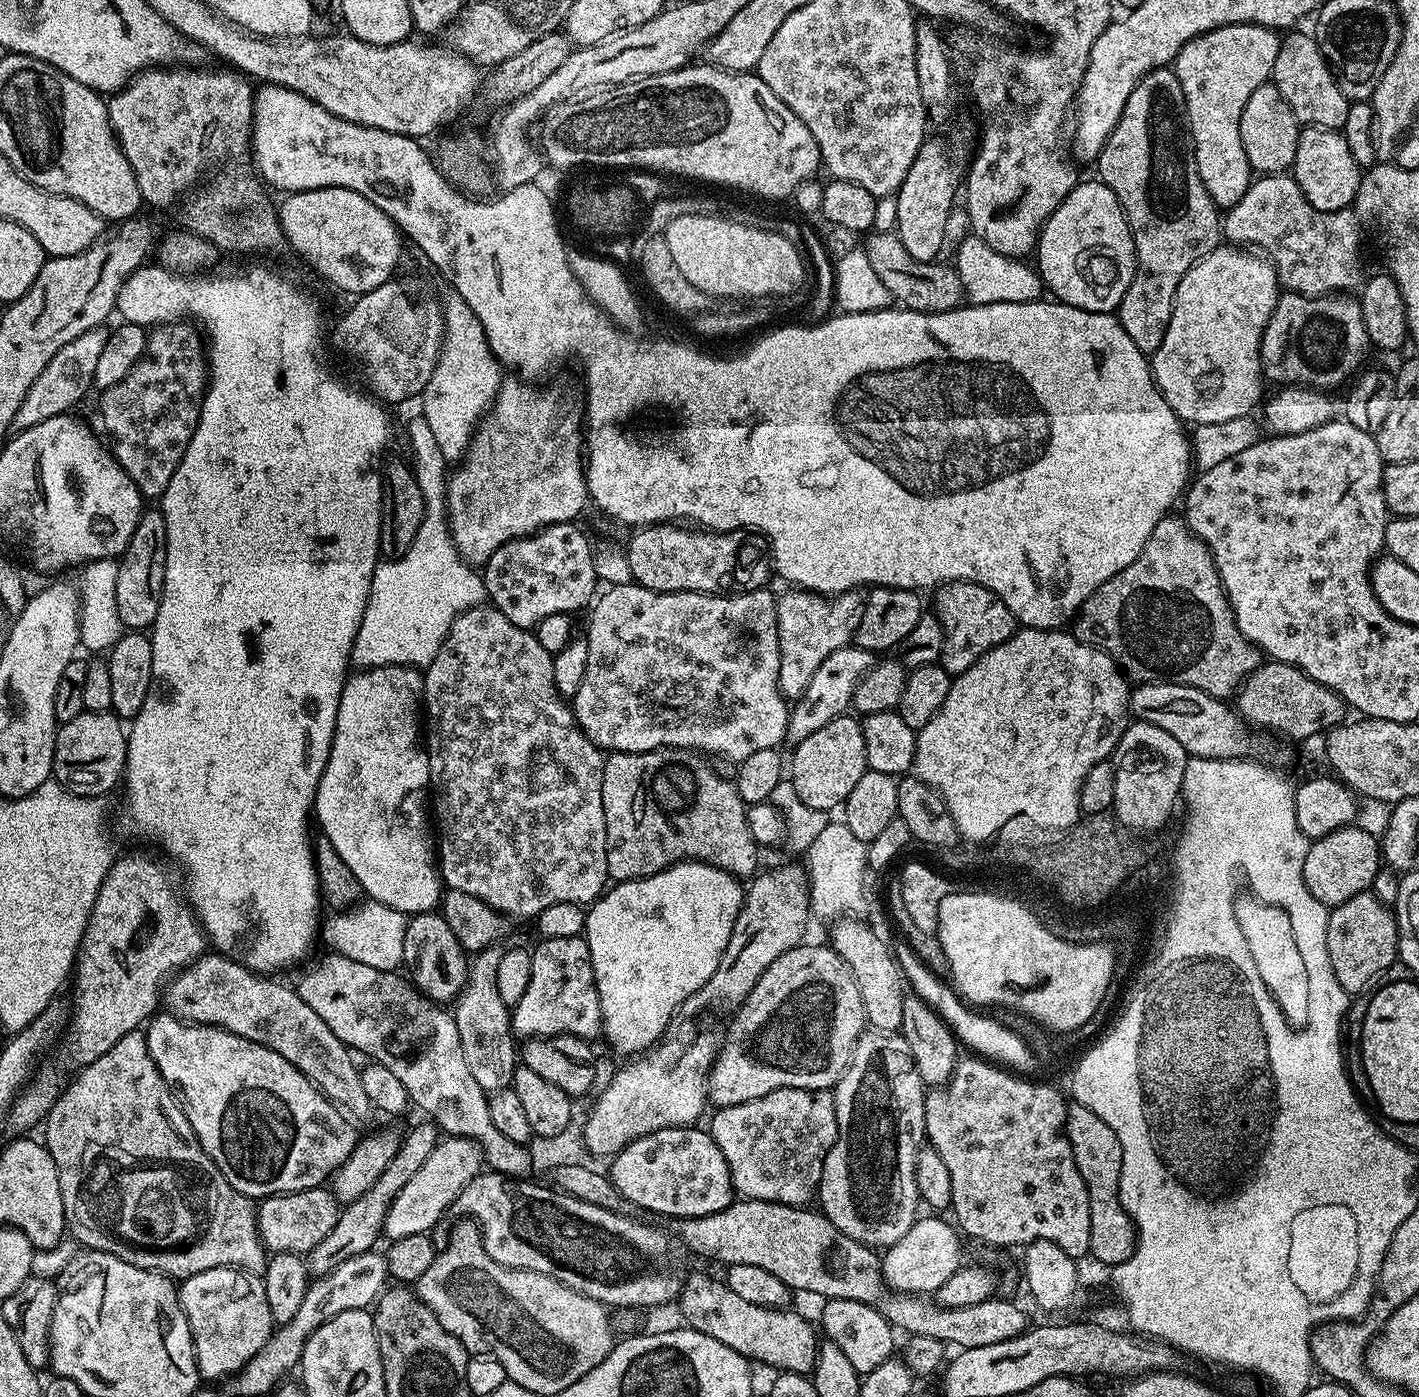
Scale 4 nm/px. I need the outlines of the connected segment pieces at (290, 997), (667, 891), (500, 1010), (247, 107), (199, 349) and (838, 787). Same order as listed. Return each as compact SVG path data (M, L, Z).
M205 954L196 963L177 972L168 981L162 993L162 1004L163 1007L168 1007L165 1009L179 1020L186 1020L189 1024L209 1024L215 1028L225 1028L227 1032L238 1034L238 1038L258 1042L274 1050L274 1054L282 1054L286 1062L302 1070L302 1074L306 1074L310 1083L315 1084L353 1121L359 1122L359 1120L366 1119L371 1112L374 1112L374 1105L366 1094L366 1086L362 1086L361 1069L358 1064L356 1068L355 1062L352 1061L353 1053L348 1045L340 1041L338 1034L334 1034L334 1030L330 1030L330 1026L326 1026L326 1022L322 1022L322 1018L318 1018L318 1014L314 1014L314 1010L310 1010L306 1002L302 1002L295 987L288 985L287 988L286 985L279 984L276 980L279 979L268 974L251 972L244 964L231 960L229 956Z
M684 860L680 864L670 866L653 876L638 878L637 880L621 880L613 883L603 895L592 901L586 912L583 937L588 942L590 958L592 959L594 982L598 990L598 1002L600 1003L600 1023L602 1025L603 1039L608 1039L620 1052L632 1052L628 1054L640 1054L655 1045L652 1043L667 1030L668 1023L672 1020L672 1015L676 1011L679 1013L683 1009L684 1003L699 988L706 986L710 974L714 974L714 970L718 970L718 962L726 950L726 942L730 942L730 934L734 930L734 922L744 905L745 891L745 885L737 877L731 876L726 870L722 870L713 864L705 864L703 860Z
M493 946L471 957L468 977L454 1004L458 1039L462 1042L462 1054L466 1058L470 1075L489 1094L509 1087L518 1067L518 1040L512 1031L510 1005L502 1002L502 994L498 994L500 954L501 949Z
M161 66L137 72L119 92L107 97L112 133L138 178L145 205L164 208L174 203L207 168L224 164L205 186L204 200L189 202L184 212L187 231L209 240L221 253L272 252L285 243L284 231L264 181L246 159L252 134L253 81L228 66L204 67Z
M173 322L153 327L148 332L146 355L133 366L122 382L99 393L100 420L112 435L110 451L122 470L126 470L134 486L138 486L141 497L159 498L163 496L166 486L170 486L170 478L174 478L174 470L178 470L178 462L182 462L182 454L186 454L186 446L190 446L190 438L194 438L196 433L207 386L206 344L201 333L191 323Z
M852 714L826 722L822 730L814 730L814 734L807 736L801 744L795 745L791 750L791 782L798 798L814 810L831 813L834 808L839 809L847 800L850 790L858 786L858 778L862 778L862 774L869 771L864 726Z

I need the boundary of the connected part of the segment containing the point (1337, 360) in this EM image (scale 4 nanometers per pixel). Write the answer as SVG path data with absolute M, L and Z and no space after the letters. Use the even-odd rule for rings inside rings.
M1285 291L1276 301L1276 309L1270 314L1270 322L1266 322L1266 330L1260 343L1260 370L1268 376L1276 386L1303 386L1317 390L1332 390L1348 375L1361 367L1364 355L1370 352L1366 322L1362 322L1362 310L1359 299L1348 294L1330 296L1300 296L1297 292Z

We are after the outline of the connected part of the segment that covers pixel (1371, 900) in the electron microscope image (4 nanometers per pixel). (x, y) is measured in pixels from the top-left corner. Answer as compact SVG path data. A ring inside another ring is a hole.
M1371 891L1350 898L1350 902L1342 902L1337 908L1331 909L1326 926L1326 950L1330 954L1330 966L1334 966L1334 978L1349 994L1360 992L1375 976L1380 976L1398 960L1398 930L1396 929L1396 913L1387 904L1383 904Z

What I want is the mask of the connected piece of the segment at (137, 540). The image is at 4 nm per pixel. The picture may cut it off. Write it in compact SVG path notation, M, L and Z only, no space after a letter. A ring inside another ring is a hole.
M144 510L140 513L140 521L126 550L118 557L118 586L114 586L114 595L118 602L118 618L124 623L125 629L151 629L154 618L158 618L165 578L166 518L159 510Z

